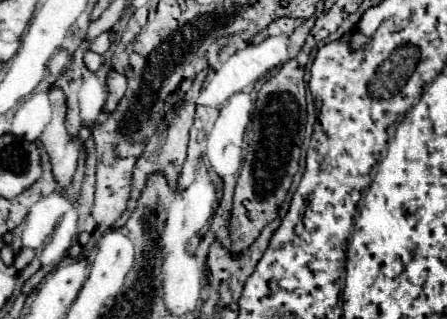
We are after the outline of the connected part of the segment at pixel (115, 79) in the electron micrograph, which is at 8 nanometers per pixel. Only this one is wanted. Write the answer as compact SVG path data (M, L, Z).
M114 69L108 73L108 99L106 99L106 105L104 105L104 109L108 113L112 113L118 107L120 99L126 93L126 85L128 85L128 81L126 81L124 73L118 73Z

